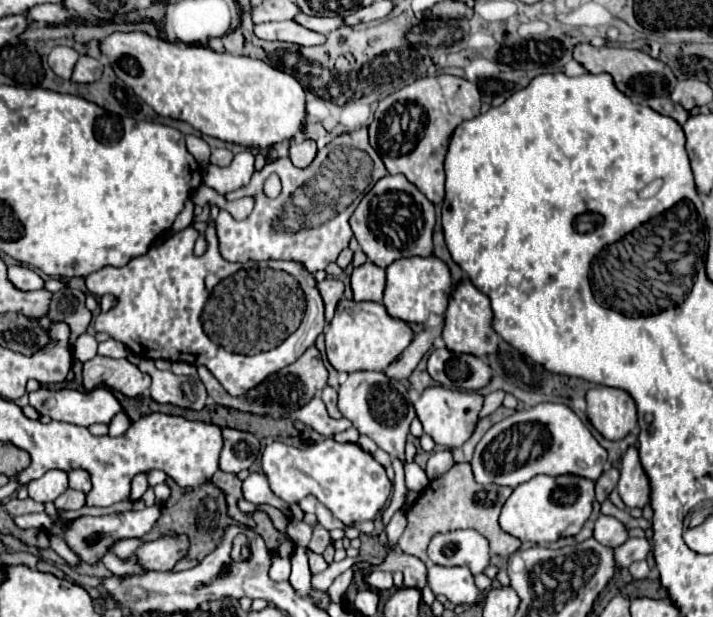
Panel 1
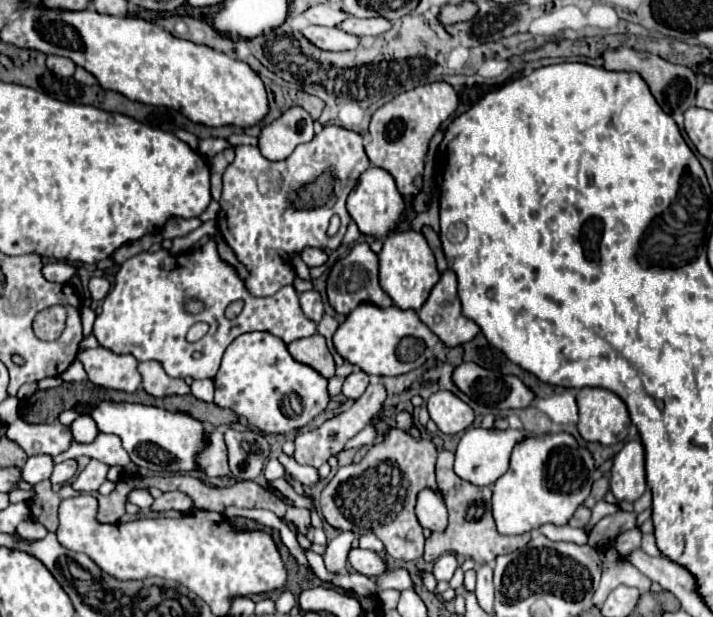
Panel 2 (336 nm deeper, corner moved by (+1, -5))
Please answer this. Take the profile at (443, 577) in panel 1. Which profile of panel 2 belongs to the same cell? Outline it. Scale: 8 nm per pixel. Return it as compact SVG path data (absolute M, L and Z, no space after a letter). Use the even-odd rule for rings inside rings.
M351 548L349 550L349 564L353 570L357 570L369 578L375 578L387 570L385 562L375 552L363 550L363 548Z

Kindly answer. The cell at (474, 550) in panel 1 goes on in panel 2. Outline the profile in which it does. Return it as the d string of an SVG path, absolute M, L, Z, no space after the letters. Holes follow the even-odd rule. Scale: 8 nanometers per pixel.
M443 554L443 556L439 556L433 562L433 576L437 580L447 580L449 582L451 576L453 576L453 572L457 570L457 566L459 566L459 562L457 562L455 554Z

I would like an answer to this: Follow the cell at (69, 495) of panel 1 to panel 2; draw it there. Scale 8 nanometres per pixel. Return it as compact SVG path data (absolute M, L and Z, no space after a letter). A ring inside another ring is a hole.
M91 460L87 468L75 476L73 488L79 492L97 492L97 488L107 480L107 472L109 472L107 464L99 460Z

